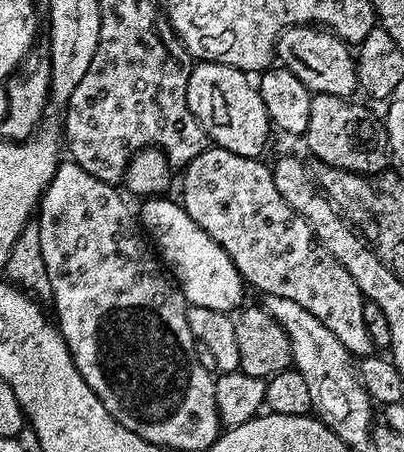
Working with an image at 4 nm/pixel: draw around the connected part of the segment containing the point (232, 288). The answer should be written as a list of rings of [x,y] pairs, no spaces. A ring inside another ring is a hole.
[[[151,196],[143,207],[138,207],[137,217],[145,231],[146,237],[153,243],[162,265],[169,271],[184,298],[192,306],[213,308],[214,310],[234,311],[243,298],[245,283],[233,260],[189,217],[178,201],[170,202],[167,196]],[[171,269],[171,270],[170,270]],[[236,305],[236,306],[235,306]],[[235,306],[235,307],[234,307]]]

